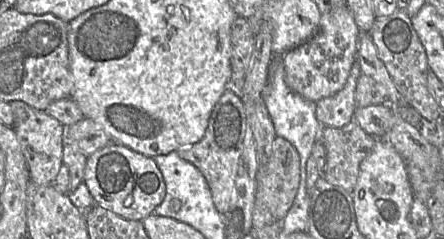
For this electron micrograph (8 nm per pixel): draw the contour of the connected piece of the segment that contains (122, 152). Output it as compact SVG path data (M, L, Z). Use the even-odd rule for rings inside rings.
M110 143L87 158L84 183L95 203L127 220L143 221L166 194L163 175L154 159L118 143Z

